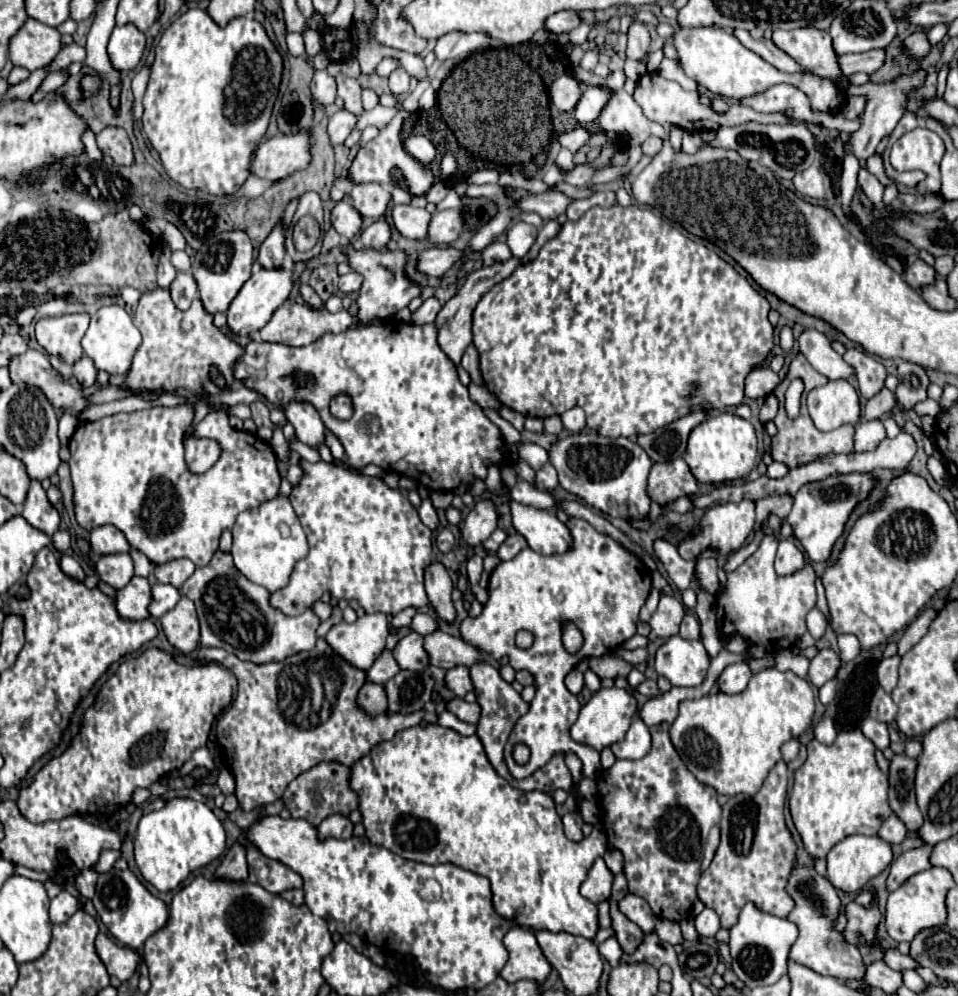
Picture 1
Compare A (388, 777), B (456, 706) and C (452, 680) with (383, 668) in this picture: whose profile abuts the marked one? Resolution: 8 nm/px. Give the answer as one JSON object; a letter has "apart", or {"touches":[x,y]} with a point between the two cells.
{"A":"apart","B":"apart","C":"apart"}

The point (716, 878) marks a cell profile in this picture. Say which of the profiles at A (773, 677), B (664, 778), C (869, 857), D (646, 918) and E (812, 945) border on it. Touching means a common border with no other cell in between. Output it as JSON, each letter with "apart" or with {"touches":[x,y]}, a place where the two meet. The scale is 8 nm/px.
{"A":{"touches":[761,785]},"B":{"touches":[714,852]},"C":"apart","D":"apart","E":{"touches":[787,891]}}

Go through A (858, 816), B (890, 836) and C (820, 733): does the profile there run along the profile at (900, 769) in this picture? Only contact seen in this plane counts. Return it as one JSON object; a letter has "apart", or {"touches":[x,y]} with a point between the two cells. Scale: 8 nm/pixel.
{"A":{"touches":[887,795]},"B":{"touches":[902,822]},"C":"apart"}

